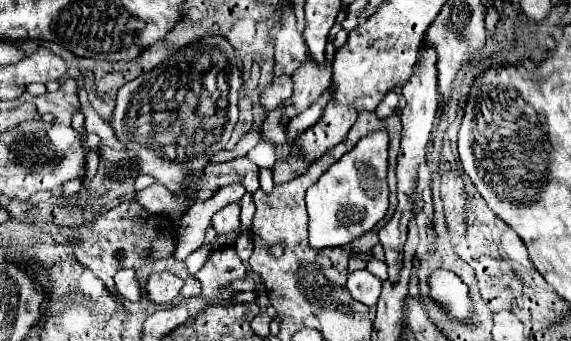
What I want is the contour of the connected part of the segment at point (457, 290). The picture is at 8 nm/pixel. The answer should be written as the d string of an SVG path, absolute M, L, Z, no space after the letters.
M437 268L429 274L429 296L449 312L453 320L463 324L471 324L473 318L473 302L469 286L453 272Z

